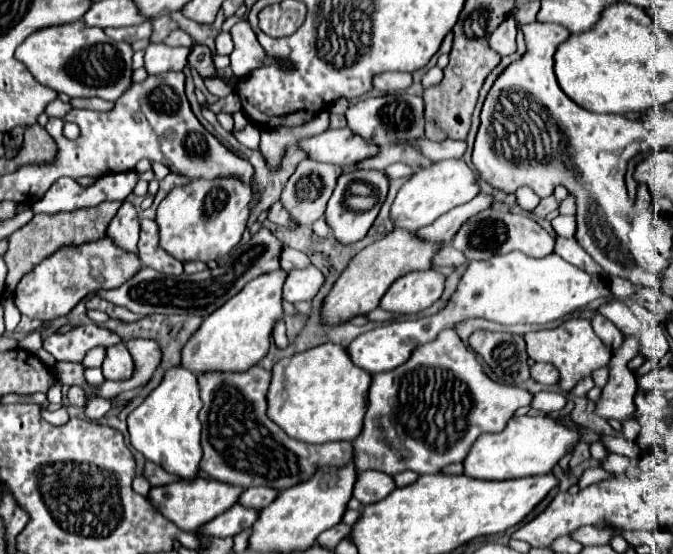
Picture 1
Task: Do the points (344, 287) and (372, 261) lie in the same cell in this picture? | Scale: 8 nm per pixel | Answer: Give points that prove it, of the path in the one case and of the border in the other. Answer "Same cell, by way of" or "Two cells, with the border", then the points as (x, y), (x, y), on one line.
Same cell, by way of (356, 274)

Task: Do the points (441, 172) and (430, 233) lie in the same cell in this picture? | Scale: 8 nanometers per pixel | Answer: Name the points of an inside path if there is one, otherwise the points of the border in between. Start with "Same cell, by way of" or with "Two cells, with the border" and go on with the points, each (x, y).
Two cells, with the border (417, 232), (418, 229), (430, 225), (438, 217), (454, 209), (454, 207), (468, 203), (468, 201), (471, 201), (480, 193)

